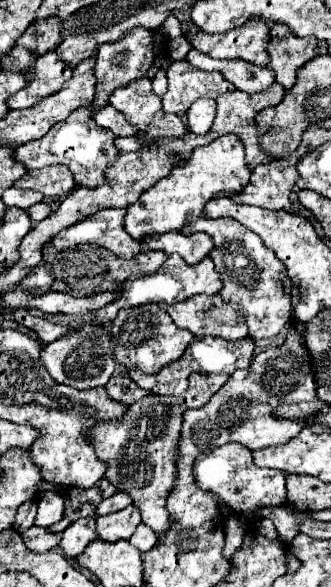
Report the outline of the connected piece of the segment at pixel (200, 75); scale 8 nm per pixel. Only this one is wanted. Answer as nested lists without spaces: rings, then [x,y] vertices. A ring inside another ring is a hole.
[[[174,61],[168,69],[168,91],[162,97],[166,113],[184,115],[200,97],[216,99],[222,93],[232,93],[234,85],[220,71],[202,71],[188,61]]]

